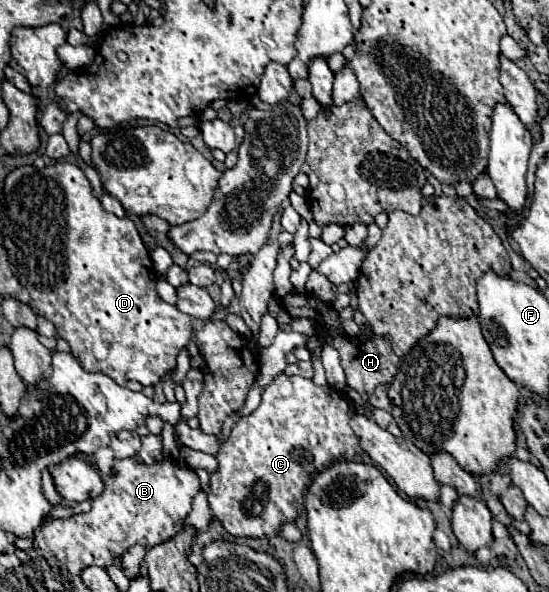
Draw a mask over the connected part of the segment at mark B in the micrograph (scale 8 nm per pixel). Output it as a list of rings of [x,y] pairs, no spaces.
[[[136,458],[116,460],[114,466],[110,468],[110,472],[106,474],[106,488],[104,488],[102,496],[98,496],[92,502],[90,512],[78,514],[78,516],[72,516],[66,520],[52,520],[50,524],[38,528],[34,548],[38,548],[42,552],[50,570],[54,570],[54,574],[58,574],[58,570],[62,570],[62,562],[72,562],[74,574],[76,574],[78,558],[82,554],[92,554],[96,544],[102,544],[102,540],[106,540],[110,536],[110,540],[118,540],[118,564],[120,564],[120,556],[126,552],[126,548],[130,548],[134,544],[152,548],[156,544],[166,542],[176,532],[180,532],[182,520],[192,510],[192,500],[198,492],[200,492],[200,482],[198,482],[198,476],[194,470],[182,470],[180,466],[174,466],[168,460],[154,462],[154,464],[144,464],[144,462],[138,462]]]

